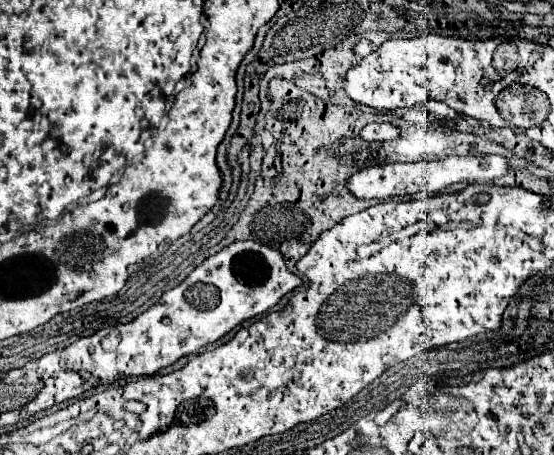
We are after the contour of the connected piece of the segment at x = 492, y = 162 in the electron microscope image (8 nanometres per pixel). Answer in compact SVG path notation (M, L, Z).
M450 156L444 160L430 160L430 162L368 166L360 170L358 174L352 174L346 180L346 188L360 200L368 200L368 198L386 200L386 198L408 196L408 194L418 194L418 192L426 196L438 194L456 182L486 184L504 174L508 174L508 160L502 156Z

